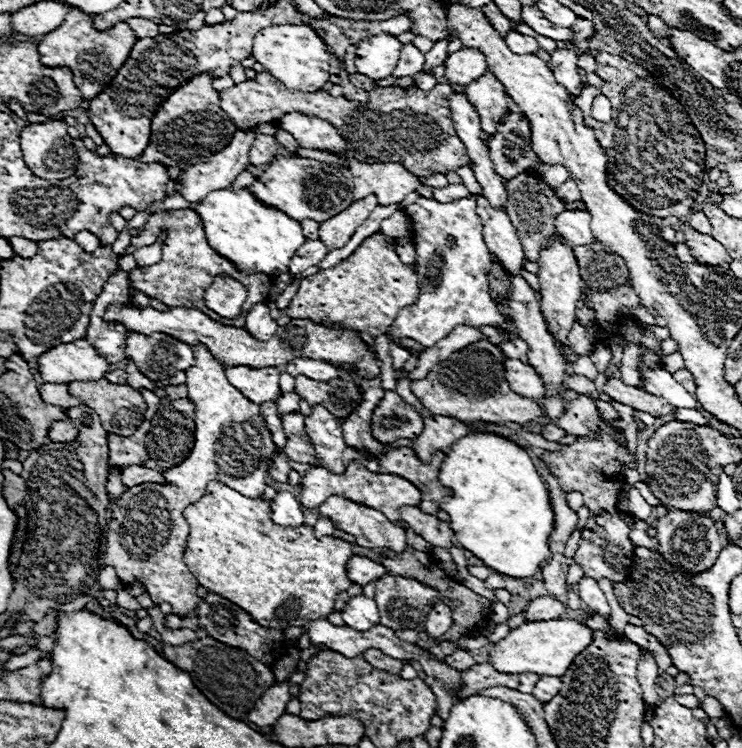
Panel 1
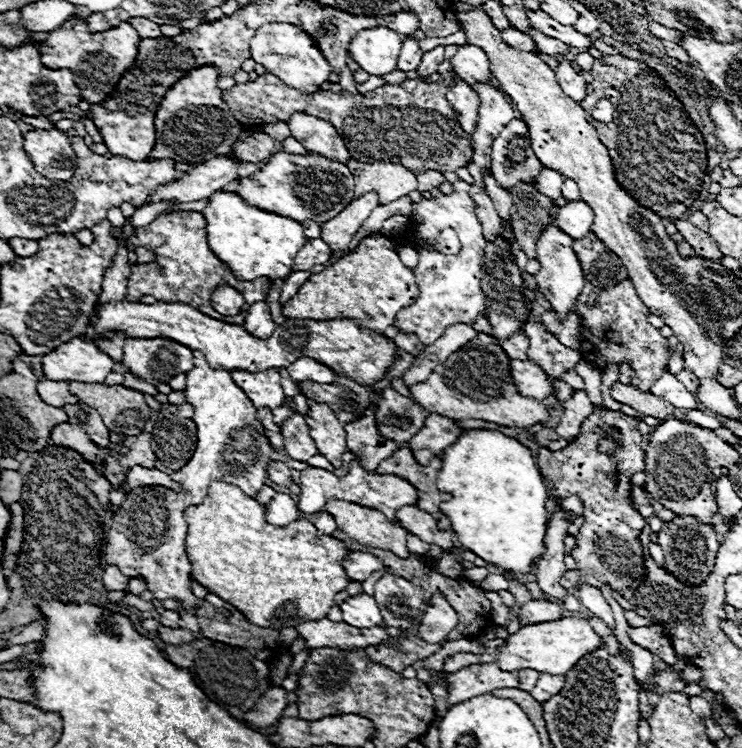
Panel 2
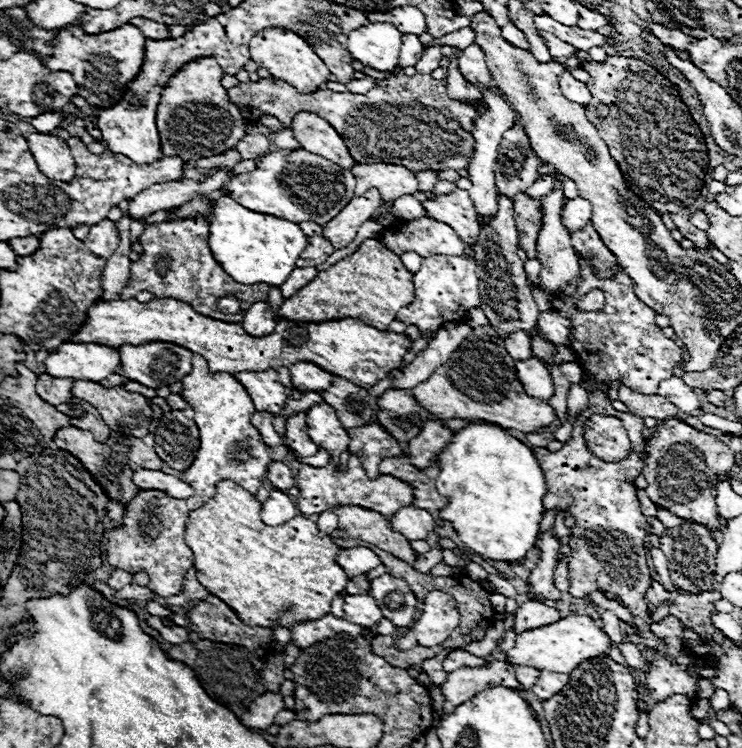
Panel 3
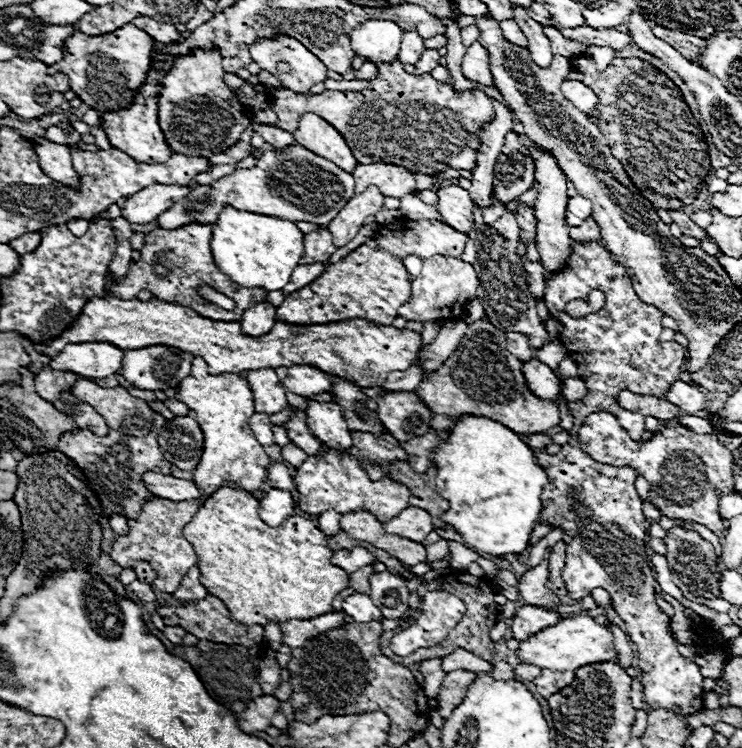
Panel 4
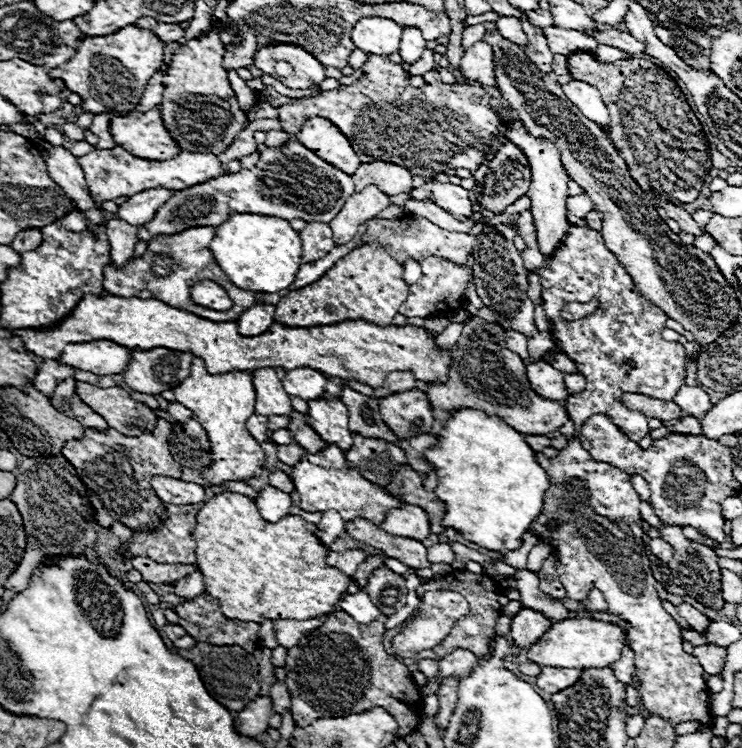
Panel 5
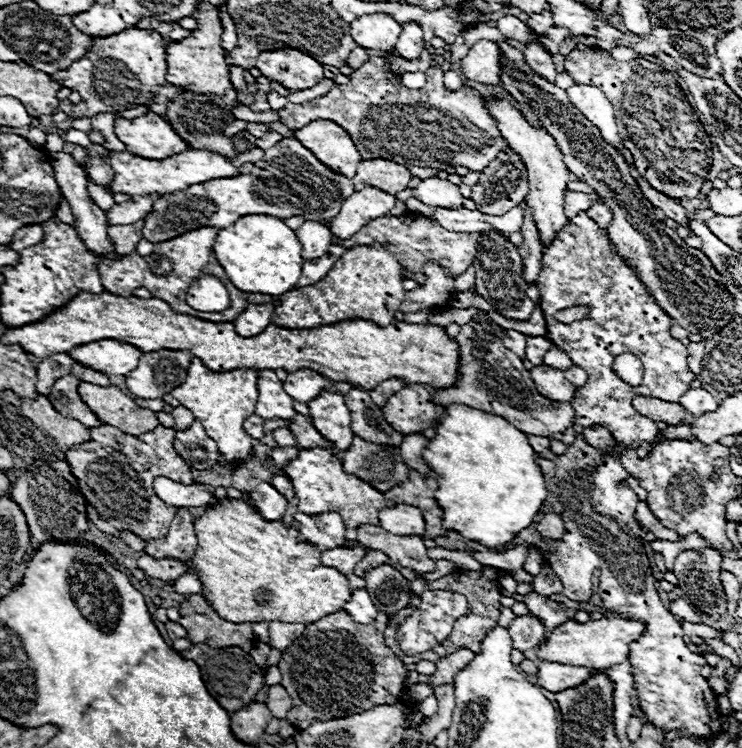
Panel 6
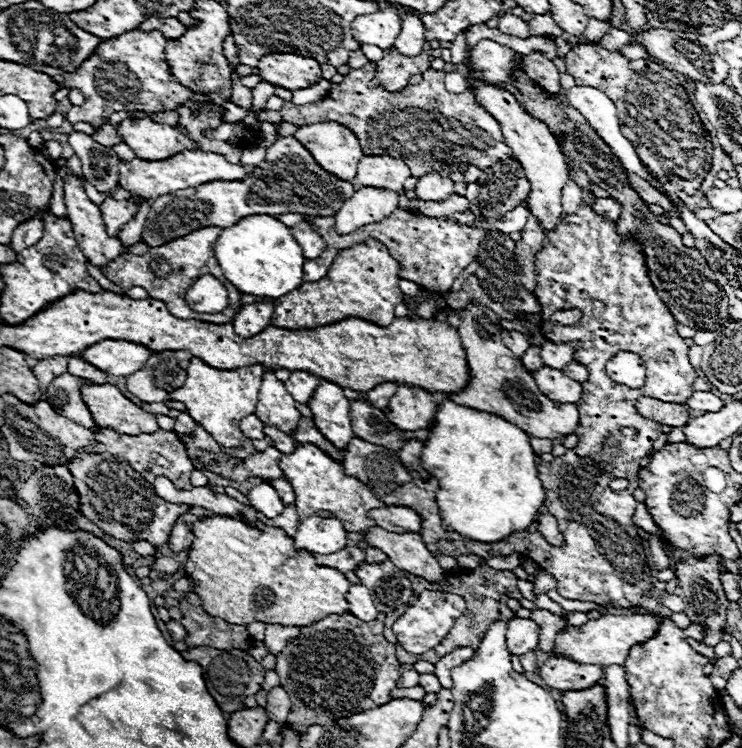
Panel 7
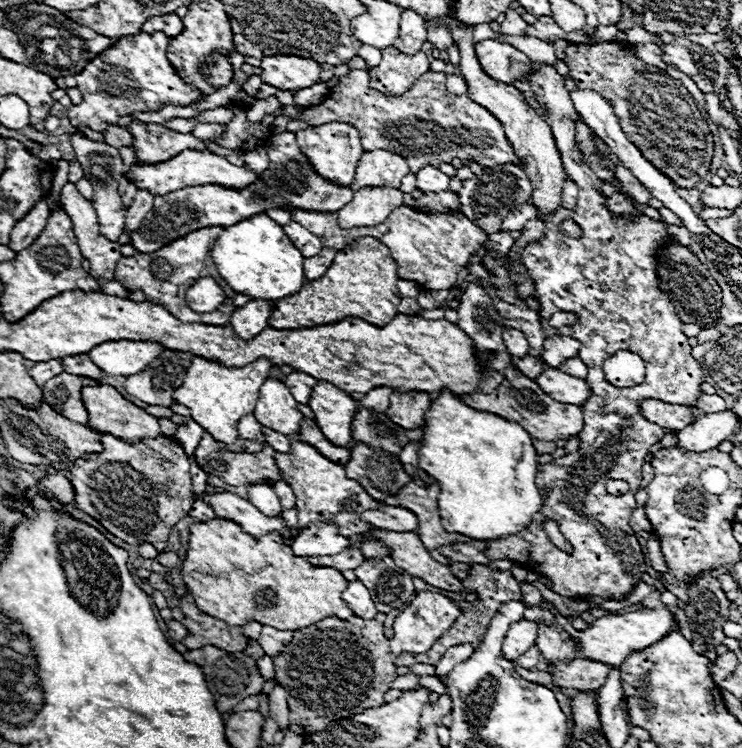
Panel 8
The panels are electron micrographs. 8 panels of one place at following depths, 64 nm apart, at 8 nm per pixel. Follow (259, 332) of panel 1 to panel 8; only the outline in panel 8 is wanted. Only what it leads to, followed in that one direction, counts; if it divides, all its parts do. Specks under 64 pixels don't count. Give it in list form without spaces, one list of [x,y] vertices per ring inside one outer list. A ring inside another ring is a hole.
[[[250,300],[248,304],[234,310],[230,326],[240,340],[252,340],[268,326],[272,310],[274,310],[272,300]]]

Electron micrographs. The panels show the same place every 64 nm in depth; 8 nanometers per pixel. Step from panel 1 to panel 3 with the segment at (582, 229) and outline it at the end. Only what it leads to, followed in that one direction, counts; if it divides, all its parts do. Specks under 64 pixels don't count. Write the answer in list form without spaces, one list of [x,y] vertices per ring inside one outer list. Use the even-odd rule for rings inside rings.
[[[574,198],[564,202],[564,212],[562,212],[562,224],[568,230],[580,230],[588,220],[592,218],[592,206],[584,198]]]

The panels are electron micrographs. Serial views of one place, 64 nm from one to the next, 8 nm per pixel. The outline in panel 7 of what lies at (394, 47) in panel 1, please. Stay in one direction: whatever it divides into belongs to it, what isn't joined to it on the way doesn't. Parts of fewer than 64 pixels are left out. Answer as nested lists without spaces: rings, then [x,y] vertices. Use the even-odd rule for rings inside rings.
[[[378,4],[378,12],[364,14],[352,20],[352,36],[360,44],[372,44],[382,50],[394,46],[396,36],[400,34],[400,16],[394,4]]]

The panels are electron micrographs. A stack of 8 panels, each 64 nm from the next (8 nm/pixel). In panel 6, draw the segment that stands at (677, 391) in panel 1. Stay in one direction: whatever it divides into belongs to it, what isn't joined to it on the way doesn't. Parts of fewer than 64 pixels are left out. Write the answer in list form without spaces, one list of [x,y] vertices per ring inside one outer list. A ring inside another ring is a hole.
[[[690,388],[678,402],[680,402],[680,404],[686,408],[686,412],[690,412],[692,416],[706,414],[706,412],[718,408],[718,400],[716,400],[710,392],[706,392],[704,388],[698,388],[698,390]]]

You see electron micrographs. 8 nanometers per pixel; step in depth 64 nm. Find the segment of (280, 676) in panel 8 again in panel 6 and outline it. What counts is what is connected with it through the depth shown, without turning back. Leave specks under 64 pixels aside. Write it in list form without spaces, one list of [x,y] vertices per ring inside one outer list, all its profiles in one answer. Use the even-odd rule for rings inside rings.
[[[334,612],[308,624],[302,638],[296,638],[292,646],[282,652],[282,660],[278,662],[282,686],[294,704],[286,718],[296,730],[306,730],[314,722],[346,718],[374,706],[404,700],[406,668],[384,644],[382,634],[386,630],[386,620],[388,616],[380,612],[370,626],[362,626],[354,622],[350,614]]]

